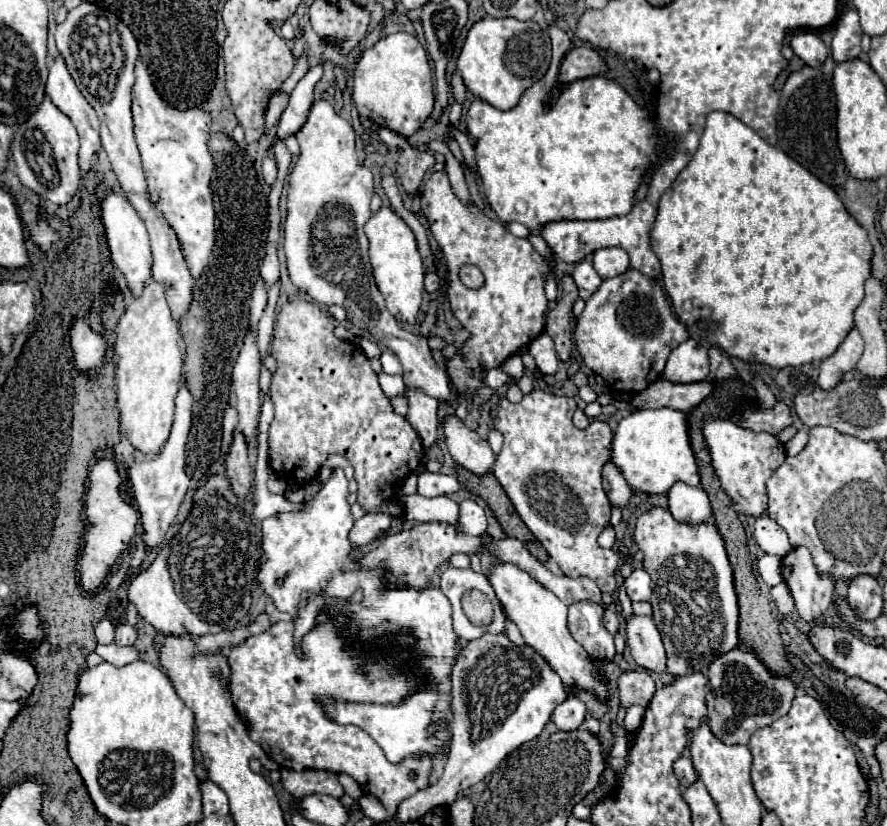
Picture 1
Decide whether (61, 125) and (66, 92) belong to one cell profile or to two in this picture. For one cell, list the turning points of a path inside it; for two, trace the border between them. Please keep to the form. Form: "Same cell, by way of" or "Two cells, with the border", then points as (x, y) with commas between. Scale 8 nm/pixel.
Two cells, with the border (45, 95), (48, 95), (49, 100), (52, 100), (52, 103), (64, 115), (67, 115), (74, 124), (74, 127), (76, 127), (79, 135), (79, 161)

